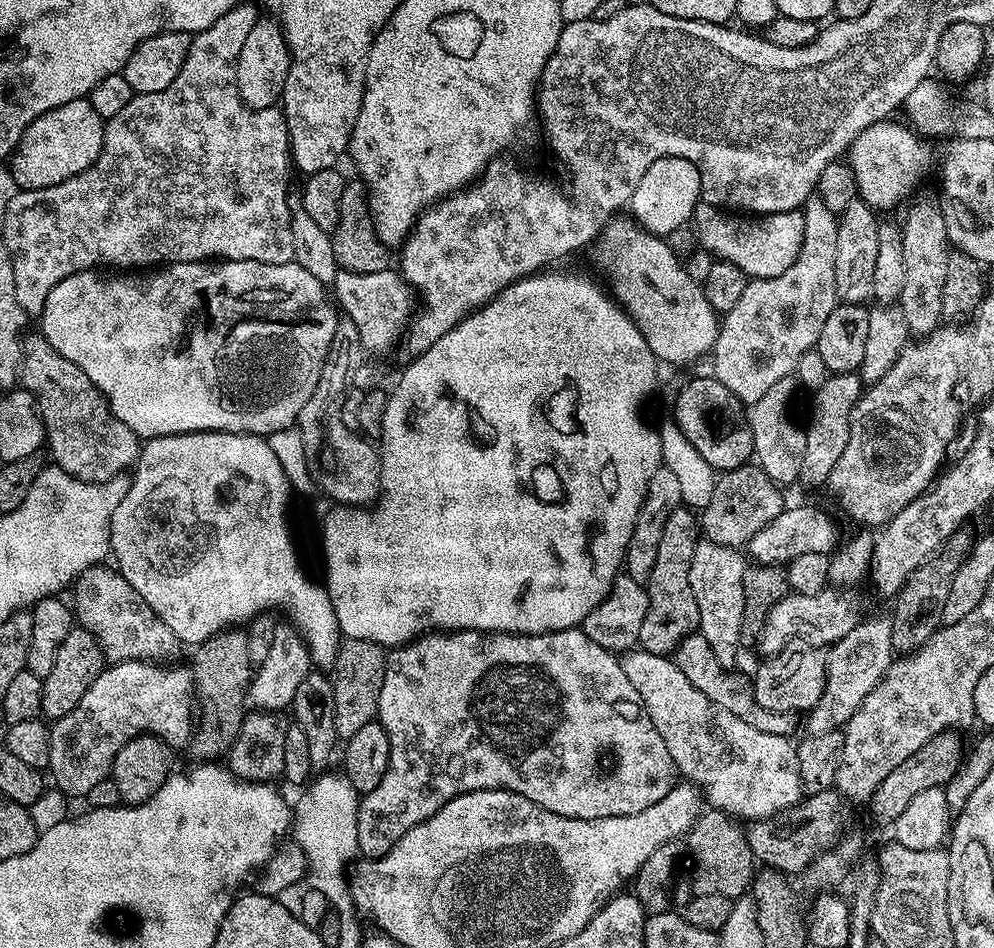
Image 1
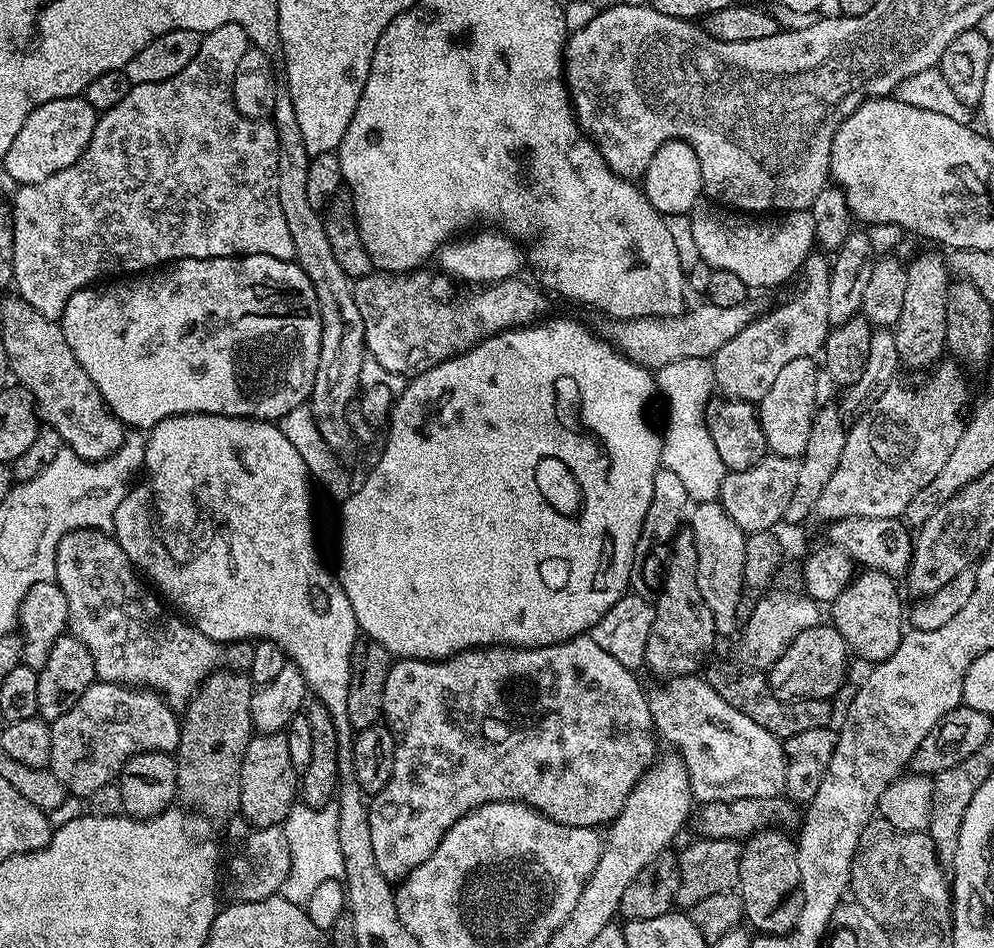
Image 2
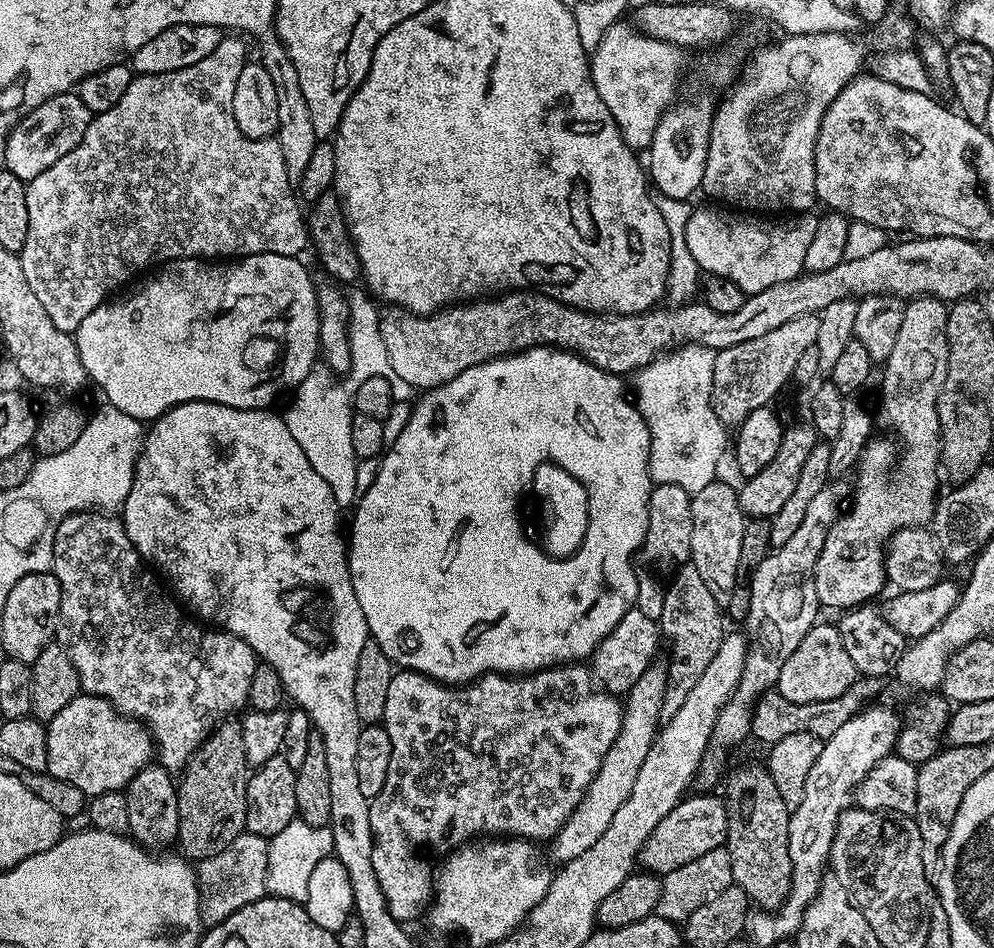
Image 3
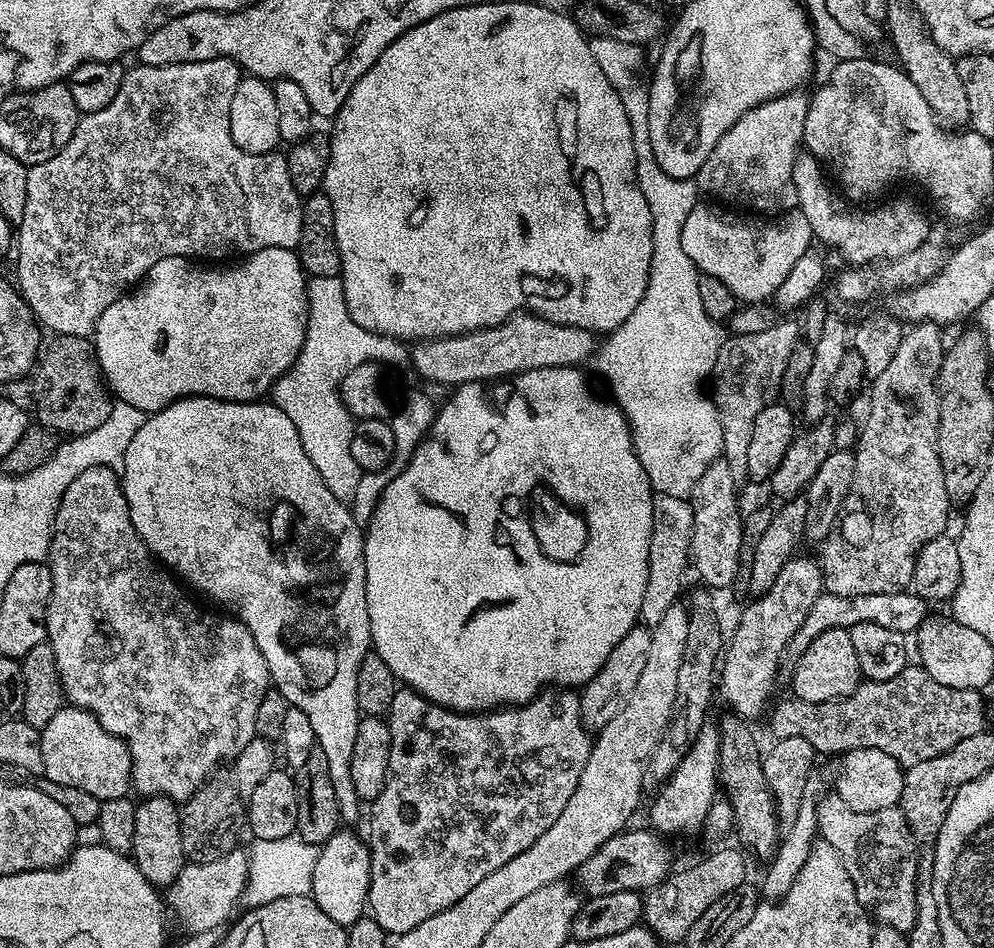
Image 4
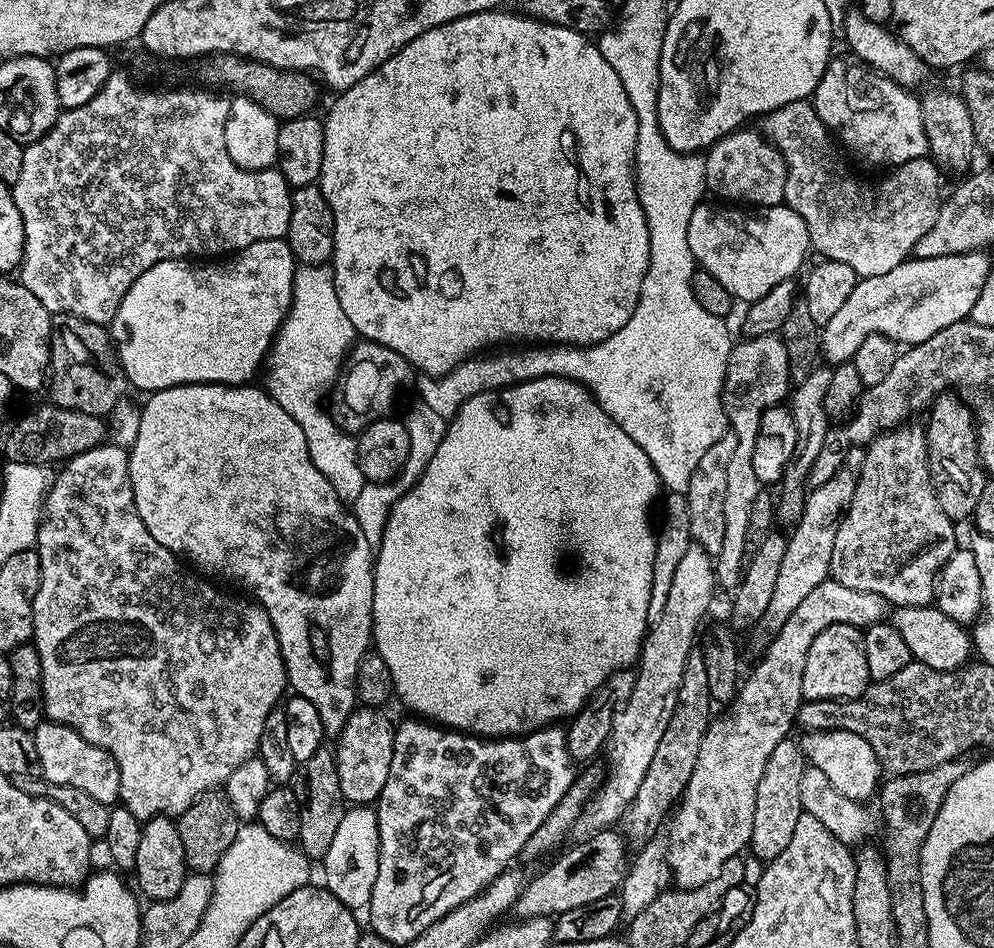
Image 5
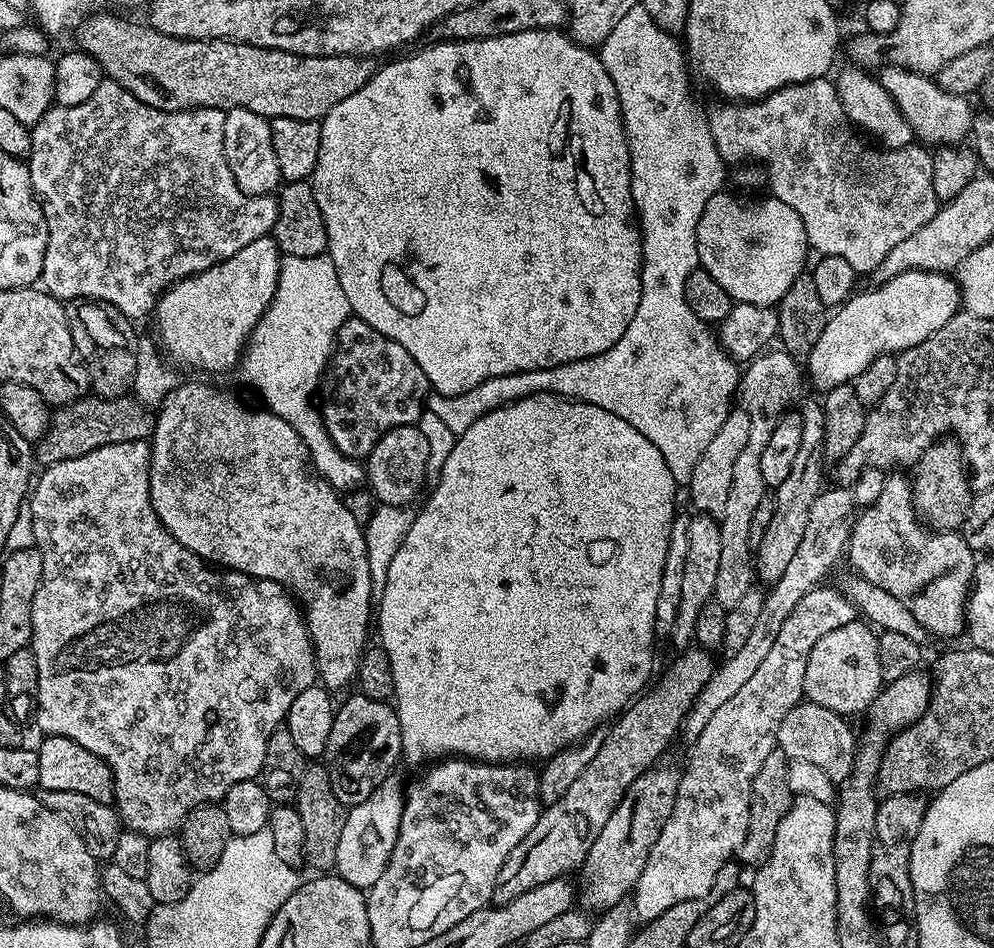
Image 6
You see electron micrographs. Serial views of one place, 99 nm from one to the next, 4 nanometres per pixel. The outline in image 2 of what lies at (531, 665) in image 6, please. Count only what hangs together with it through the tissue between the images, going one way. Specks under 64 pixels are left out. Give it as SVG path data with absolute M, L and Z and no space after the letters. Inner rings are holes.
M545 319L545 320L544 320L544 321L543 321L543 322L537 322L537 323L532 323L532 324L530 324L530 325L528 325L528 326L527 326L527 327L515 327L515 328L509 328L509 329L508 329L508 330L507 330L507 331L504 331L504 332L500 332L500 333L498 333L498 334L497 334L497 335L496 335L496 336L490 336L490 337L486 337L486 338L485 338L485 339L484 339L484 340L482 340L482 341L481 341L481 342L480 342L480 343L478 343L478 344L476 344L476 345L474 345L474 346L473 346L473 348L472 348L472 349L470 349L470 350L469 350L469 351L468 351L468 352L464 352L464 353L462 353L462 354L460 354L460 355L458 355L458 356L454 356L454 357L451 357L451 358L450 358L450 359L449 359L449 360L448 360L448 361L443 361L443 362L442 362L442 363L441 363L441 364L438 364L438 365L436 365L436 366L434 366L434 367L433 367L433 368L432 368L432 369L428 369L428 370L426 370L426 371L425 371L425 372L424 372L424 373L418 373L418 374L416 374L416 375L415 375L415 376L413 376L413 377L411 377L411 379L409 379L409 380L408 380L408 381L407 381L407 383L405 383L405 384L408 384L408 385L406 385L406 386L405 386L405 388L404 388L404 393L402 393L402 394L401 394L401 396L400 396L400 393L399 393L399 395L397 395L397 396L396 396L396 397L395 397L395 400L394 400L394 403L393 403L393 405L392 405L392 414L391 414L391 417L390 417L390 419L389 419L389 421L388 421L388 423L387 423L387 425L386 425L386 438L385 438L385 450L384 450L384 451L383 451L383 453L382 453L382 458L381 458L381 461L380 461L380 462L378 462L378 464L377 464L377 465L374 465L374 467L372 467L372 468L369 468L369 469L367 469L367 472L366 472L366 475L368 475L368 477L366 477L366 478L365 478L365 480L364 480L364 481L362 481L362 482L361 482L361 484L360 484L360 489L358 489L358 490L357 490L357 492L356 492L356 489L355 489L355 490L352 490L352 491L349 491L349 494L348 494L348 496L347 496L347 497L346 497L346 498L345 498L345 499L344 499L344 500L343 500L343 502L342 502L342 503L341 503L341 504L340 504L340 505L339 505L339 507L340 507L340 572L339 572L339 568L338 568L338 579L339 579L339 582L340 582L340 585L341 585L341 586L342 586L342 590L343 590L343 591L344 591L344 593L345 593L345 594L346 594L346 598L348 598L348 599L349 599L349 600L350 600L350 606L351 606L351 607L352 607L352 609L353 609L353 610L354 610L354 618L355 618L355 619L356 619L356 626L357 626L357 629L359 629L359 631L360 631L360 632L361 632L361 633L363 633L363 635L364 635L364 636L365 636L365 637L367 637L367 639L369 639L369 640L377 640L377 642L379 642L379 644L380 644L380 645L382 645L382 646L383 646L383 648L384 648L384 649L385 649L385 650L387 650L387 652L389 652L389 654L390 654L390 655L391 655L391 656L393 656L393 657L394 657L394 658L399 658L399 659L402 659L402 660L446 660L446 659L448 659L448 657L450 657L450 656L456 656L456 655L458 655L458 654L459 654L459 653L460 653L460 652L466 652L466 651L469 651L469 650L471 650L471 649L473 649L473 648L490 648L490 647L493 647L493 646L507 646L507 647L510 647L510 648L541 648L541 647L542 647L542 646L550 646L550 645L551 645L551 644L561 644L561 643L562 643L562 642L566 642L566 641L567 641L567 640L573 640L573 638L575 638L575 636L583 636L583 635L585 635L585 634L588 634L588 633L591 633L591 630L592 630L592 627L593 627L593 626L595 626L595 625L596 625L596 624L597 624L597 622L598 622L598 621L599 621L599 620L600 620L600 619L602 619L602 618L603 618L603 617L604 617L604 615L605 615L605 614L606 614L606 610L610 610L610 606L614 606L614 602L618 602L618 601L619 601L619 600L620 600L620 599L621 599L621 598L622 598L622 597L623 597L623 596L625 596L625 594L626 594L626 593L627 593L627 592L628 592L628 591L629 591L629 588L630 588L630 581L631 581L631 578L632 578L632 570L633 570L633 567L634 567L634 565L635 565L635 564L636 564L636 563L637 563L637 560L636 560L636 552L637 552L637 553L638 553L638 549L639 549L639 548L640 548L640 531L641 531L641 530L642 530L642 526L643 526L643 525L644 525L644 519L645 519L645 518L646 518L646 510L650 510L650 498L651 498L651 497L652 497L652 495L653 495L653 494L654 494L654 474L655 474L655 473L656 473L656 471L658 471L658 469L660 469L660 467L662 467L662 461L661 461L661 459L660 459L660 445L661 445L661 443L662 443L662 436L661 436L661 433L660 433L660 432L659 432L659 431L657 431L657 429L656 429L656 432L655 432L655 430L654 430L654 429L652 429L652 428L651 428L651 426L650 426L650 425L648 425L648 420L647 420L647 418L646 418L646 417L644 417L644 403L646 403L646 402L647 402L647 400L648 400L648 399L650 399L650 398L651 398L651 396L652 396L652 392L653 392L653 396L654 396L654 376L653 376L653 373L652 373L652 372L651 372L651 371L649 371L649 369L646 369L646 368L644 368L644 367L642 367L642 366L641 366L641 365L640 365L640 364L635 364L635 362L633 362L633 360L631 360L631 359L630 359L630 358L626 358L626 357L625 357L625 356L623 356L623 355L622 355L622 353L621 353L621 352L617 352L617 351L616 351L616 349L615 349L615 348L613 348L613 347L612 347L612 345L611 345L611 344L609 344L609 343L608 343L608 341L607 341L607 340L605 340L605 339L604 339L604 337L603 337L603 336L601 336L601 335L599 335L599 334L597 334L597 333L596 333L596 332L595 332L595 331L593 331L593 329L592 329L592 332L593 332L593 333L592 333L592 332L591 332L591 330L590 330L590 329L588 329L588 328L587 328L587 326L586 326L586 325L584 325L584 324L579 324L579 322L578 322L578 321L576 321L576 320L548 320L548 321L547 321L547 320L548 320L548 319Z

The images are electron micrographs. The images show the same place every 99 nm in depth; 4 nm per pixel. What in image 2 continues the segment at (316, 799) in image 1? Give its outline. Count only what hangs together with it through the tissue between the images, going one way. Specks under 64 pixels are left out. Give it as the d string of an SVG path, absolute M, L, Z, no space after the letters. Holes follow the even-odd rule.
M303 802L293 804L282 825L290 848L290 874L282 894L290 902L306 906L322 882L340 880L344 875L342 846L338 846L338 810L331 803L324 808L312 808Z

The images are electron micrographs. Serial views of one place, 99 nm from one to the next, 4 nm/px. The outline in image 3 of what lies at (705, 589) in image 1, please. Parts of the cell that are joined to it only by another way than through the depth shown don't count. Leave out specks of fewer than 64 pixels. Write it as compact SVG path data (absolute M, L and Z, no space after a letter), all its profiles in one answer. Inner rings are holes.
M723 478L702 486L692 496L692 533L690 550L692 563L702 574L702 582L710 586L721 606L727 605L728 595L736 588L736 575L741 575L740 555L742 554L742 530L746 517L740 511L740 498L735 487L731 488Z

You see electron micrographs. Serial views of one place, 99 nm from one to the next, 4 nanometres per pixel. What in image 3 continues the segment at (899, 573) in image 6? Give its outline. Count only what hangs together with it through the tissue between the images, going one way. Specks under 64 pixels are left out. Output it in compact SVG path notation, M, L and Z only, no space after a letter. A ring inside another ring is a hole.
M918 296L909 299L904 305L902 326L898 329L894 350L882 365L884 377L880 380L880 416L878 412L879 423L881 420L896 435L896 441L872 438L858 460L860 473L856 476L856 493L853 496L851 493L846 510L841 511L830 526L822 554L818 554L818 562L814 566L814 590L818 594L821 609L847 610L875 601L872 599L886 588L884 549L890 537L903 528L927 525L936 513L936 468L938 472L942 464L936 403L938 394L942 394L942 382L946 382L946 366L950 358L946 338L948 309L949 305L937 300L935 296Z

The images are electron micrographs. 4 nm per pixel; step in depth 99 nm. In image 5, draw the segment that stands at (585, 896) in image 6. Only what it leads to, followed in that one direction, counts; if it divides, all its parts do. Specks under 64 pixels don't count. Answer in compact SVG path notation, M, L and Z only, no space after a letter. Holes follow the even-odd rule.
M694 650L686 662L686 670L682 670L682 686L678 686L678 702L674 702L674 714L670 718L670 726L666 726L666 734L658 741L658 750L654 750L654 759L646 774L642 777L642 786L634 794L634 800L624 811L622 835L629 845L643 846L657 835L664 815L677 807L686 786L690 782L690 774L694 774L694 762L698 762L698 749L702 747L702 738L708 725L714 719L714 703L706 678L706 665L700 650Z

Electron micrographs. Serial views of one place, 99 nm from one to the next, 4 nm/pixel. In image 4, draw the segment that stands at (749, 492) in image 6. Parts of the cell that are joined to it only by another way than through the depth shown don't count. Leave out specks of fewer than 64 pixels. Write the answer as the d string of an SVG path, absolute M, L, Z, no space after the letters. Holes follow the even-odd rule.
M784 318L781 324L773 322L766 330L758 330L758 334L729 335L718 354L716 370L710 377L710 395L722 422L722 458L738 482L748 480L746 454L750 451L754 418L777 399L786 362L790 362L790 354L801 340L801 325Z

